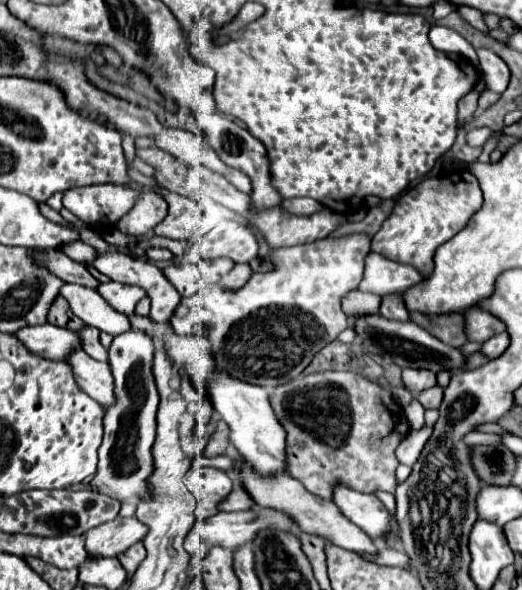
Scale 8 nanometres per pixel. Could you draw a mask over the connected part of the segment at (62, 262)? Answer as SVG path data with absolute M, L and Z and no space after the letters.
M60 248L56 250L32 250L30 252L32 260L46 268L50 274L58 276L62 282L70 282L70 284L80 284L80 286L88 286L88 288L96 288L98 280L92 278L92 274L80 264L74 262L72 258L68 258Z

